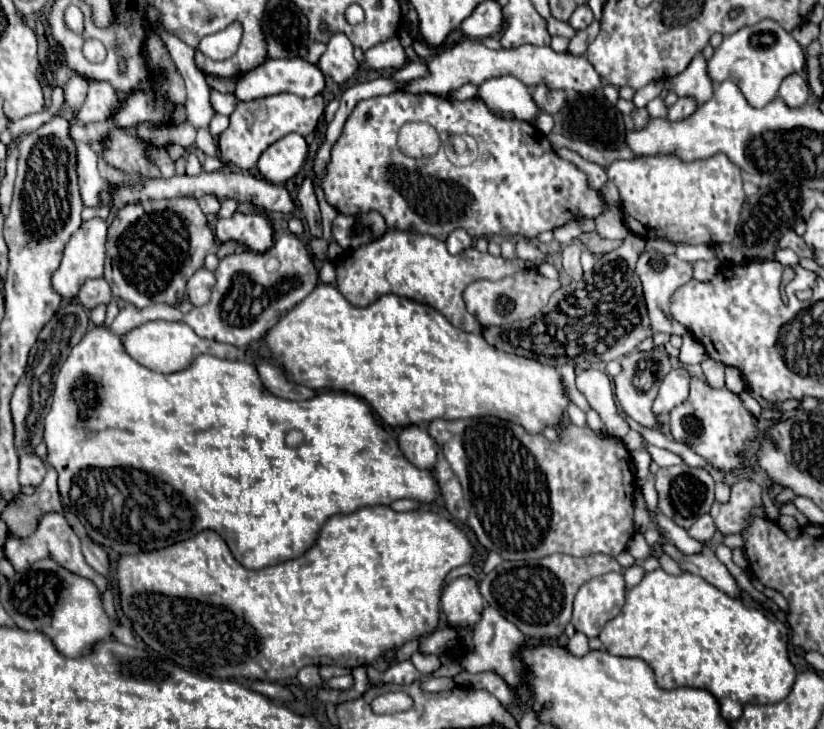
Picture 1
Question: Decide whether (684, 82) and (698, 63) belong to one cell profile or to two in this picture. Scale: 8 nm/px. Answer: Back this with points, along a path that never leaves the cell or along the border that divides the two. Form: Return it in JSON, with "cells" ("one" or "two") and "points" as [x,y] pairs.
{"cells":"one","points":[[691,73]]}

